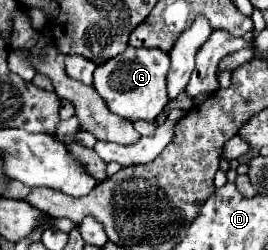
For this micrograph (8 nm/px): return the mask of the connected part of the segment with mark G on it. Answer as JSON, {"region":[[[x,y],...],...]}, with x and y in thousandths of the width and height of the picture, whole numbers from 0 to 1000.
{"region":[[[478,184],[433,232],[381,248],[351,288],[351,352],[403,416],[403,440],[485,480],[575,480],[604,432],[627,416],[619,376],[619,296],[634,272],[634,232],[619,208],[582,192],[493,192]]]}

